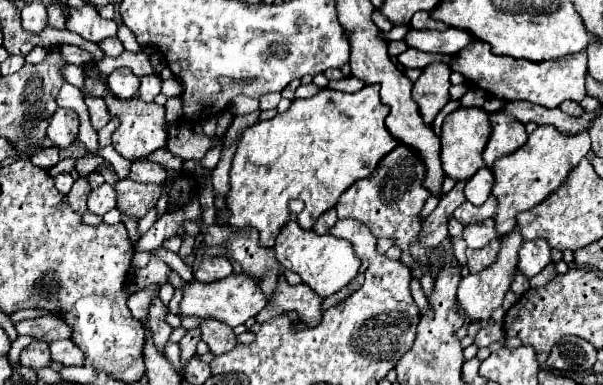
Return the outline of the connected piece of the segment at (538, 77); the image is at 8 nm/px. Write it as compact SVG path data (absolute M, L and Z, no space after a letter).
M472 42L464 50L458 52L460 60L450 64L452 70L458 70L478 88L496 96L500 100L528 100L532 104L540 104L546 108L558 108L564 100L584 100L584 74L586 74L586 50L580 54L572 54L568 58L560 58L556 62L524 62L516 58L508 58L502 54L492 54L492 46L486 42Z

